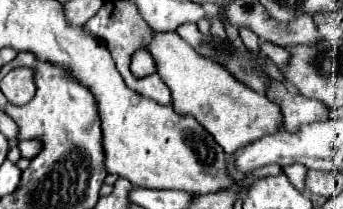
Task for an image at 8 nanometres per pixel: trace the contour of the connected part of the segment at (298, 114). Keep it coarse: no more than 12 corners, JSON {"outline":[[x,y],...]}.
{"outline":[[284,84],[266,94],[282,106],[286,130],[320,122],[320,100],[298,96]]}

